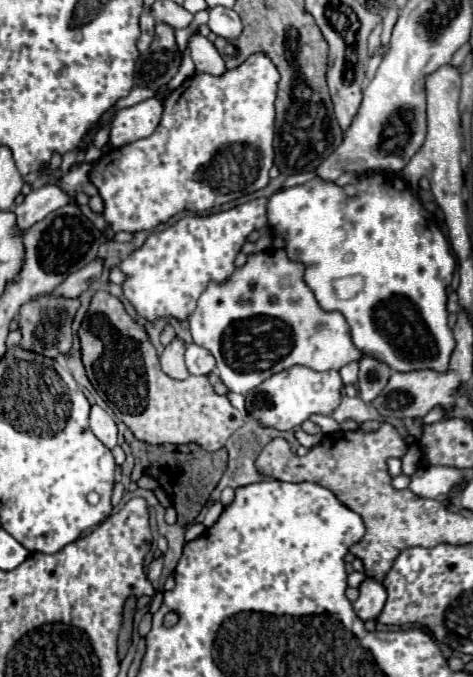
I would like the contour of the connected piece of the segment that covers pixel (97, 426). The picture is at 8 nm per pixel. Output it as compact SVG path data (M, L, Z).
M92 405L90 411L90 431L108 447L114 449L118 443L118 427L114 419L98 405Z

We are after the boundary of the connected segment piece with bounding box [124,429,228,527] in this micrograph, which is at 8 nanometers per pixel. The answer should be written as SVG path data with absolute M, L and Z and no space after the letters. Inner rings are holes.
M128 429L124 433L124 437L126 437L126 443L130 443L132 455L136 459L136 465L132 471L132 481L138 481L142 475L150 475L150 469L156 469L156 473L152 471L152 475L160 483L160 487L166 491L166 495L170 497L170 501L178 513L178 525L188 527L190 523L194 523L194 519L198 517L200 509L208 503L210 493L218 485L218 481L226 469L226 461L228 461L226 449L208 453L196 443L190 443L188 447L186 445L146 445L146 443L138 441L132 435L132 431L128 431ZM170 469L178 469L178 473L172 473Z

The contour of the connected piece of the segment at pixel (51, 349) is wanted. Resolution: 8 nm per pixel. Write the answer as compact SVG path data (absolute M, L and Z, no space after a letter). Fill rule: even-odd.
M42 295L26 305L22 305L20 309L20 329L22 329L22 341L20 345L26 349L32 349L40 355L46 357L58 357L60 353L68 353L70 345L72 345L72 331L70 331L70 323L72 317L78 309L78 299L54 299L50 295Z

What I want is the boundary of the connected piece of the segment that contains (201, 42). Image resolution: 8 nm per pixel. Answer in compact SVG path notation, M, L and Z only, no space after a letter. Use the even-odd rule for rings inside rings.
M194 33L188 39L188 49L190 49L190 57L192 57L198 71L212 73L212 75L220 75L220 73L226 71L220 53L216 51L216 47L204 35Z

